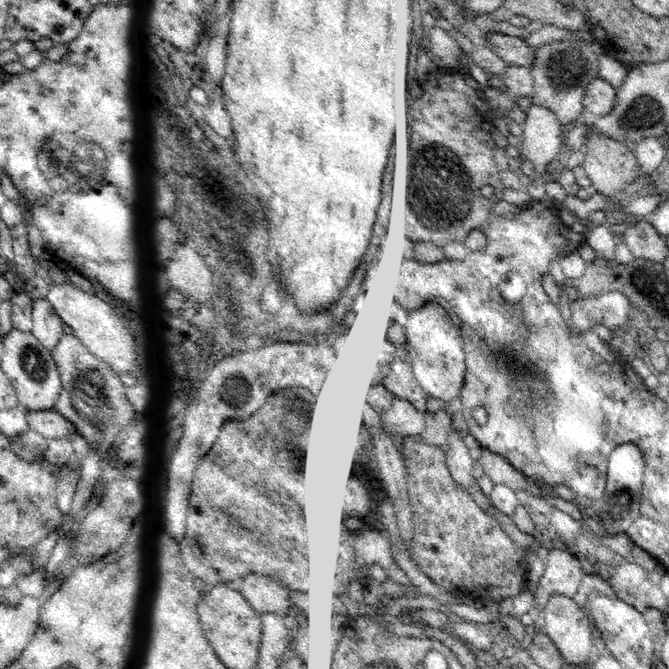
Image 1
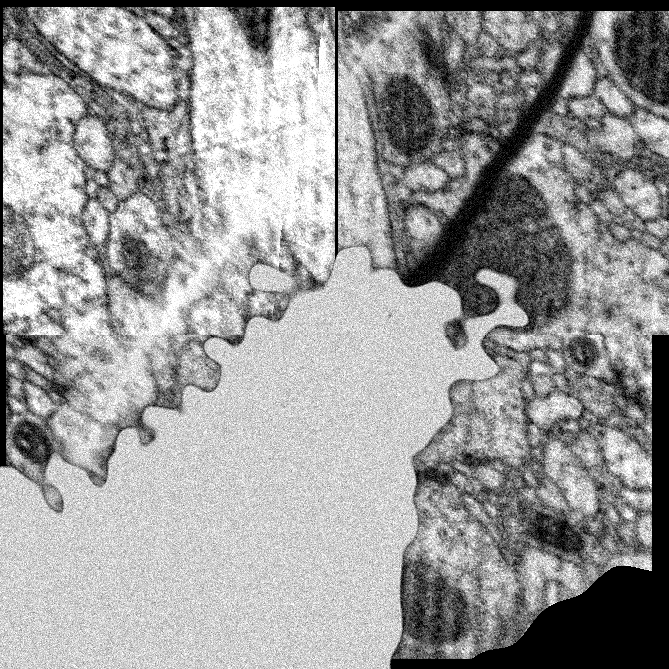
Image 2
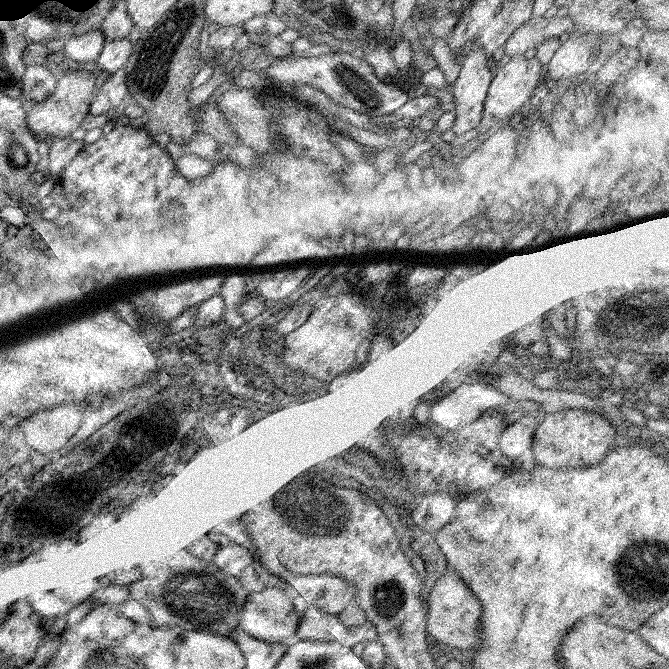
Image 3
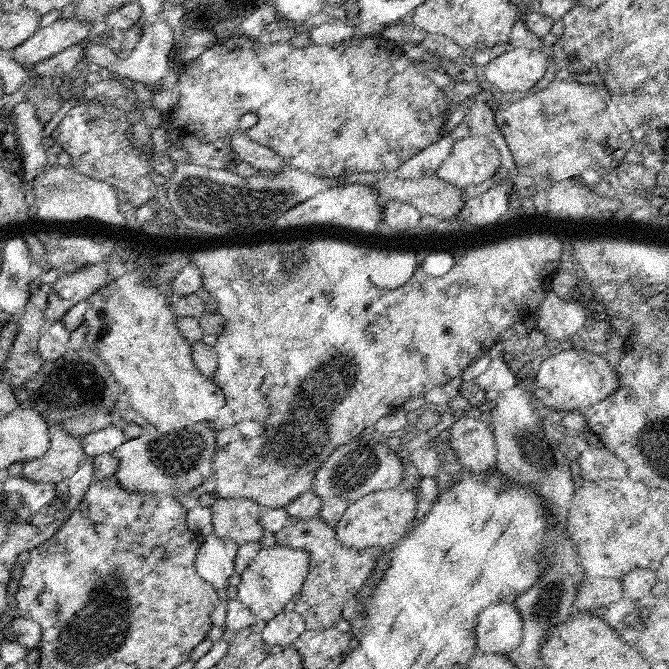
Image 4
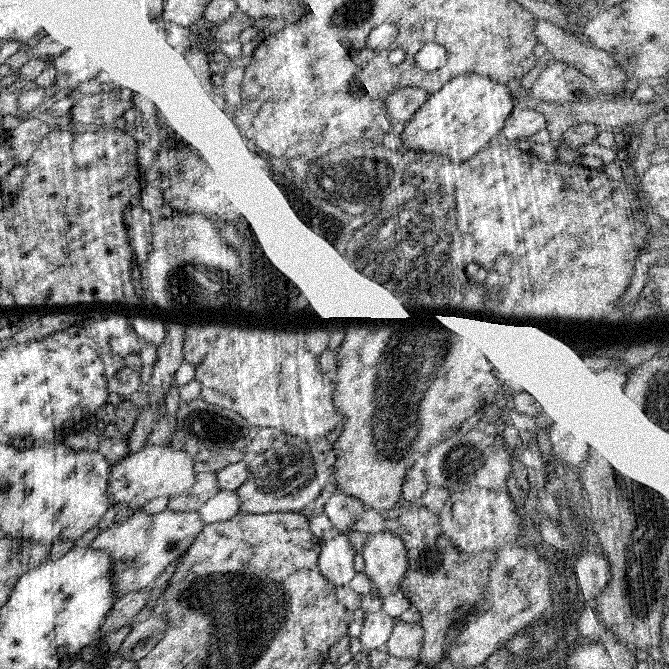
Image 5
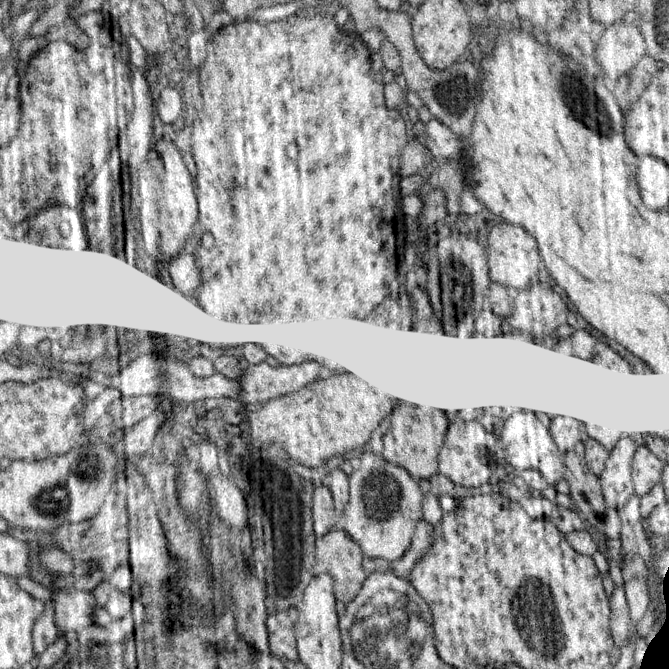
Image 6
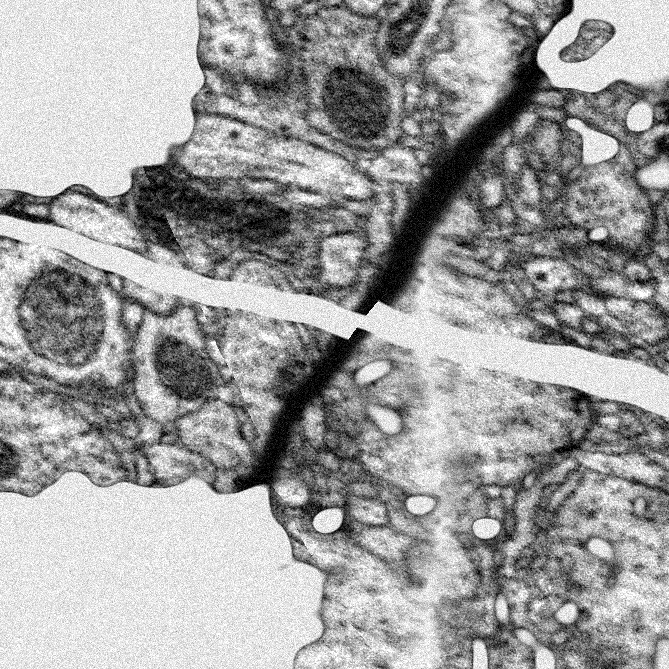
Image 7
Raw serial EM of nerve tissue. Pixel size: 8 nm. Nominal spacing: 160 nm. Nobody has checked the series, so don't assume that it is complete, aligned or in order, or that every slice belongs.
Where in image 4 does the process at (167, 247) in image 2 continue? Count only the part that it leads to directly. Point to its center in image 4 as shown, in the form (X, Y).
(179, 454)

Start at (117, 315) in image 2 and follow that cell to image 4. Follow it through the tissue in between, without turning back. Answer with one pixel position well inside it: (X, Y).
(273, 278)

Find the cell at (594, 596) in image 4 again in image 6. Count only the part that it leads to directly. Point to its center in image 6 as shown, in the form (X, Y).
(627, 89)

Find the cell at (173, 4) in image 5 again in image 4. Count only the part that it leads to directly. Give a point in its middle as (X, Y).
(64, 33)

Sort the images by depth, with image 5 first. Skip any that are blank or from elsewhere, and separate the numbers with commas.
5, 4, 6, 7, 3, 1, 2

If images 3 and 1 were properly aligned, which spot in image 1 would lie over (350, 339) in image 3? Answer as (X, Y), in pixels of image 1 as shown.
(282, 426)

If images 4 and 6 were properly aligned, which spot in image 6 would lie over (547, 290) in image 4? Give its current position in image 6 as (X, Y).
(352, 43)

